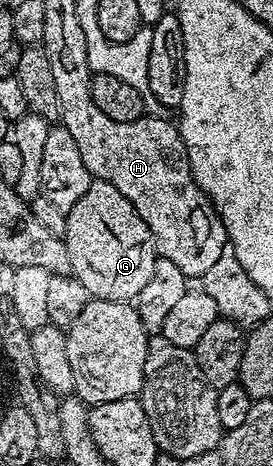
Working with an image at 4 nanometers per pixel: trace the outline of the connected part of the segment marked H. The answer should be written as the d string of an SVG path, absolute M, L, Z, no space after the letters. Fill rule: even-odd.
M57 68L54 72L54 85L60 105L59 121L66 132L74 136L74 144L78 144L78 153L82 155L82 164L86 164L93 179L112 184L136 209L138 216L146 220L159 257L171 260L175 266L182 268L188 278L203 278L229 245L228 233L218 215L205 205L204 195L192 181L192 169L188 164L188 153L180 138L179 129L173 123L171 126L164 116L145 116L135 124L110 120L110 116L106 116L106 112L102 112L98 109L98 104L92 102L88 87L90 74L87 69L84 70Z

